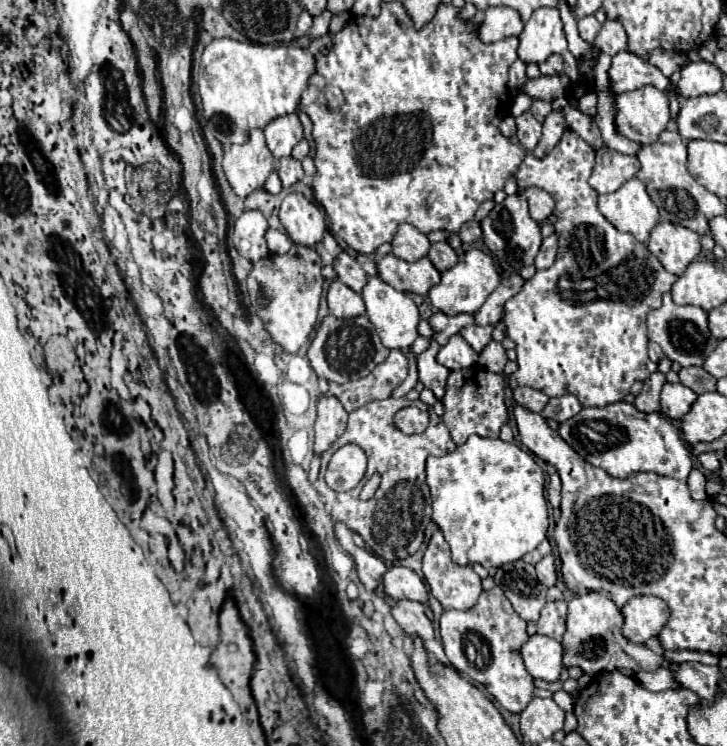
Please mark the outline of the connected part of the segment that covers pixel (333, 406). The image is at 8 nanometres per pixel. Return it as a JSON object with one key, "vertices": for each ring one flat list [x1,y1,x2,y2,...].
{"vertices":[[322,396,318,402,318,418,316,418,316,444,314,452,322,454,330,448,330,444,344,432,348,420,348,412,342,402,334,396]]}

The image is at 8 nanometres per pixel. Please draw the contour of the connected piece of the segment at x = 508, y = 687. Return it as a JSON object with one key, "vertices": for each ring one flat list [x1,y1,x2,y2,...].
{"vertices":[[494,586,482,592,478,604,470,610,444,610,440,618,440,636,444,652,452,666,472,682,482,684,508,712,522,712,534,698,534,678,522,662,522,642,526,642,526,620,514,614,510,600]]}

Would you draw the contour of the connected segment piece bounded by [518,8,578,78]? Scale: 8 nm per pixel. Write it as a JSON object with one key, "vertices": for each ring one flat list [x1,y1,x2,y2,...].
{"vertices":[[538,8,534,10,532,18,524,26,524,32,520,34,518,58,526,64,540,64,552,54,564,56,564,74,568,78,574,78,578,72,578,62,568,50,568,40,558,8]]}

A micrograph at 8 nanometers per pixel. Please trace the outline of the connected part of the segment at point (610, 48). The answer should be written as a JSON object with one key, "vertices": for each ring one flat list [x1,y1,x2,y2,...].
{"vertices":[[606,20,602,24,600,34,594,40,594,46,600,52,606,52,610,56,614,56,618,52,626,52,628,50,628,38,626,38,626,32,622,30,622,24,616,20]]}

